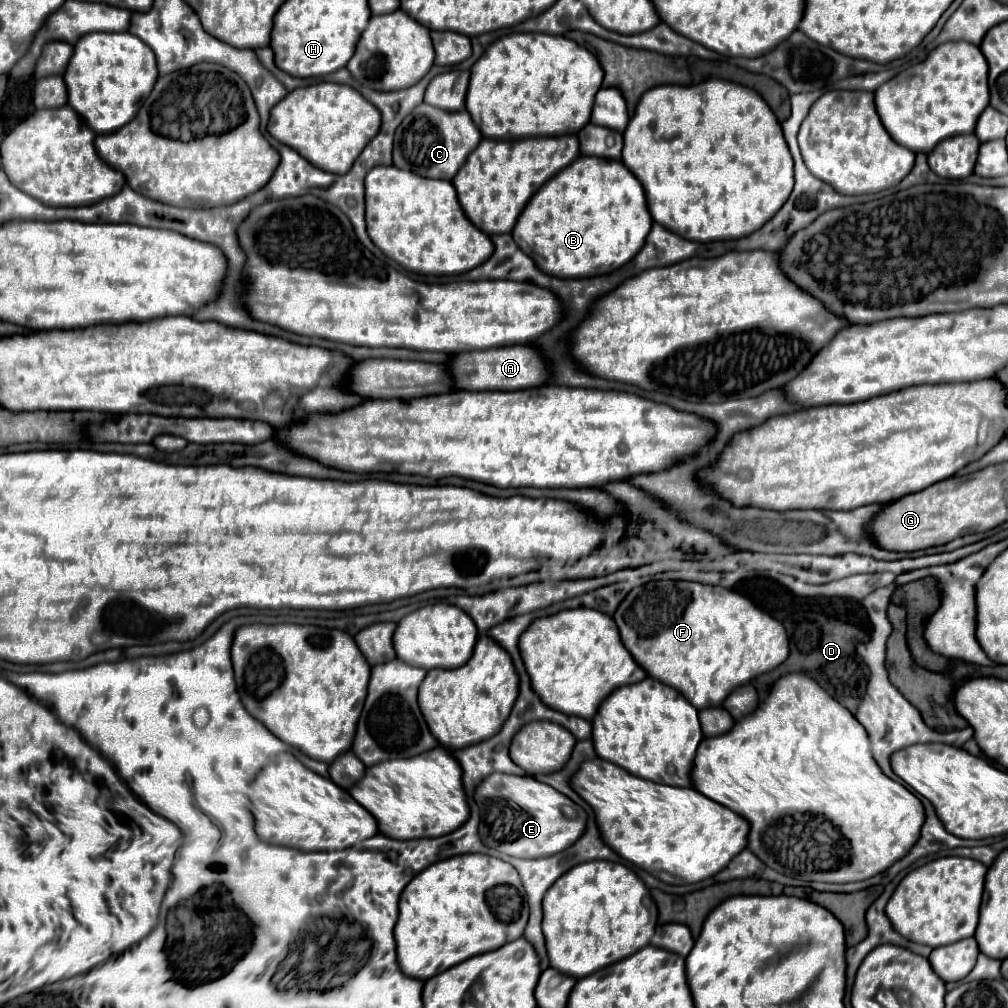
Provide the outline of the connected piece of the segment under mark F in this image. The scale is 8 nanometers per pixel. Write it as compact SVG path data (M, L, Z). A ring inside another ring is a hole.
M653 580L633 588L613 620L623 646L647 676L679 690L697 710L721 706L735 686L773 670L789 656L783 624L723 586Z

